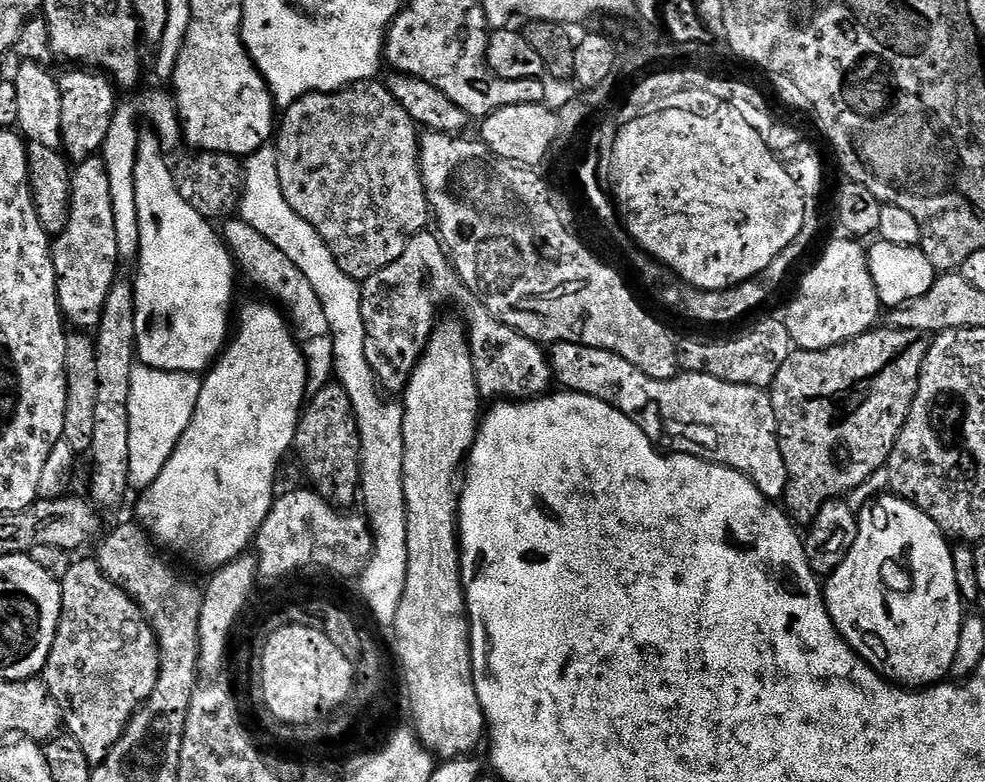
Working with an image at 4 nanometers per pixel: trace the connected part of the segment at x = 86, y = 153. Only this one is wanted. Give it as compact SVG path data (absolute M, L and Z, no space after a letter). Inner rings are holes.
M68 70L72 72L68 72L63 77L62 75L59 77L58 83L60 86L60 97L62 98L62 138L60 139L60 143L62 145L62 152L65 157L73 165L78 165L82 163L86 158L90 158L91 156L97 155L103 149L104 143L106 142L106 134L110 134L110 122L114 122L114 114L116 113L116 109L118 107L118 99L116 100L116 95L118 95L118 89L115 84L112 83L111 79L105 73L99 70Z

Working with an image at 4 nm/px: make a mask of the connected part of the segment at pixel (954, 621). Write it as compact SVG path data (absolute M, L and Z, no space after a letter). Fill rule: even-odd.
M891 494L878 495L873 498L858 513L860 525L858 538L854 538L854 546L850 546L850 554L846 554L846 562L838 566L831 576L827 577L824 589L824 605L828 607L830 618L834 626L840 631L841 638L868 663L878 675L896 686L903 686L909 690L927 688L933 684L941 683L951 673L954 654L958 651L958 634L962 634L962 622L966 615L966 604L960 599L958 585L954 576L953 545L949 537L945 536L929 516L922 514L918 506L906 502L901 496Z

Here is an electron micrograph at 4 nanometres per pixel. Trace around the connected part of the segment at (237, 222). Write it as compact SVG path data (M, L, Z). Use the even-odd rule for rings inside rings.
M239 216L227 219L221 227L221 235L224 242L232 252L237 265L247 274L256 284L260 284L264 289L277 294L277 296L290 308L290 324L293 335L302 344L325 339L329 332L329 323L326 317L326 310L322 302L318 299L318 294L311 286L302 270L294 265L294 262L274 246L269 239L255 230L249 223ZM224 227L224 228L223 228Z

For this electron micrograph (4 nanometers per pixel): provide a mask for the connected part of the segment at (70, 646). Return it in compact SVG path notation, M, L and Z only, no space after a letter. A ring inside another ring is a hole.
M77 559L60 580L60 621L42 679L63 713L62 724L67 735L82 746L90 763L94 766L101 764L106 754L110 754L118 738L122 738L132 715L144 705L150 694L154 694L159 677L160 643L156 641L152 621L106 576L95 559Z

